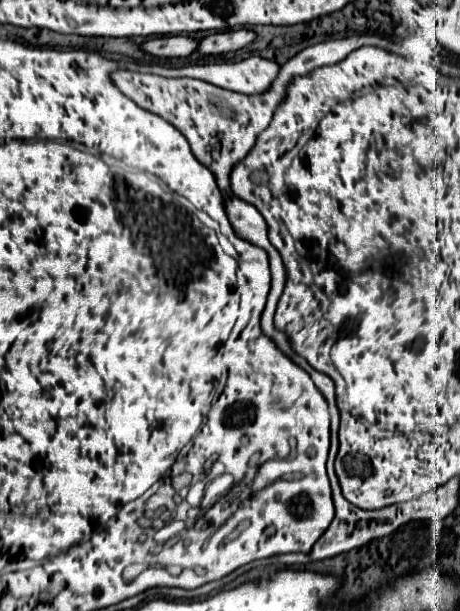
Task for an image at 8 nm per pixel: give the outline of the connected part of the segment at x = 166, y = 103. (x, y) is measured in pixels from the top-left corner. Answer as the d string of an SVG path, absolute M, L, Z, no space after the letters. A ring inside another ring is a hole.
M359 34L359 36L339 38L339 40L327 40L327 42L309 46L309 48L301 50L299 54L295 54L291 60L287 60L281 66L281 70L279 70L275 82L269 86L269 90L265 90L263 94L255 94L255 96L245 96L245 94L237 94L237 92L229 92L229 90L223 90L223 88L219 88L215 84L209 84L209 82L203 82L203 80L195 80L195 78L163 78L163 76L157 76L157 74L143 74L143 72L133 72L133 70L115 70L111 74L113 84L127 98L131 98L137 106L141 106L143 110L149 110L149 112L161 116L169 124L175 124L175 128L187 138L195 158L215 174L215 182L217 182L217 186L219 186L219 190L223 194L225 212L227 212L227 218L229 218L235 234L241 240L247 240L253 246L259 246L259 248L263 248L269 254L271 290L269 290L263 314L261 314L261 330L263 330L263 334L267 334L275 342L275 346L287 358L291 358L297 366L301 366L311 376L311 380L315 382L317 390L323 394L323 398L327 398L329 412L331 412L331 432L333 432L331 436L337 436L337 428L339 428L339 410L335 406L335 384L333 384L333 380L329 376L319 374L315 368L311 368L307 362L303 362L303 358L299 358L299 354L295 354L291 350L291 344L287 342L287 336L283 332L275 330L273 314L275 314L275 306L277 306L279 296L281 296L283 286L285 286L285 266L281 262L279 252L271 246L271 242L267 238L267 224L265 224L263 216L257 212L255 206L251 206L251 204L247 204L247 202L243 202L243 200L233 196L233 192L229 188L229 172L231 172L231 168L239 160L243 160L249 154L249 150L253 148L255 138L259 136L259 132L263 132L269 126L269 122L273 118L273 112L279 106L279 102L283 100L287 84L289 84L289 80L293 76L307 74L307 72L311 72L311 70L315 70L319 66L337 64L349 52L353 52L353 50L357 50L361 46L379 46L379 48L385 48L385 50L401 54L401 46L399 44L395 44L395 42L387 40L387 38L373 36L373 34Z

